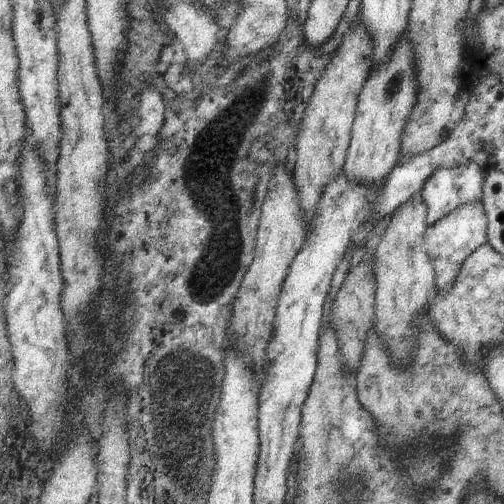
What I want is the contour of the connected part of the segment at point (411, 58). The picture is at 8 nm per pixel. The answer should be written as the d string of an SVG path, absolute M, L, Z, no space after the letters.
M409 30L403 32L399 43L385 62L371 72L363 90L354 123L350 151L344 167L345 176L370 186L383 186L389 172L397 166L403 148L403 132L411 120L411 112L419 102L419 78L416 68L417 52Z

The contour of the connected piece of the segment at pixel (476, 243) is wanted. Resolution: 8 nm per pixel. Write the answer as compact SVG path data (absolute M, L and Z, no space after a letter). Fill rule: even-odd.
M465 204L459 206L455 212L439 220L438 224L433 224L427 230L427 254L431 256L431 264L434 265L437 280L437 287L441 290L451 288L455 283L455 278L459 276L463 262L477 248L488 242L488 217L483 204Z

